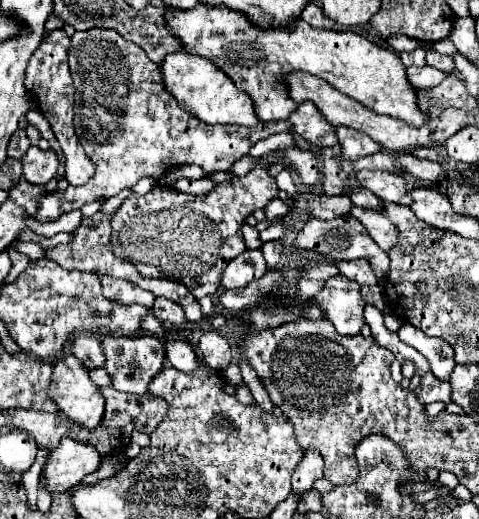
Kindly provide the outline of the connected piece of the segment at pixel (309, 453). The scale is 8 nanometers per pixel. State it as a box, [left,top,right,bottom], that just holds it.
[293,449,323,499]

